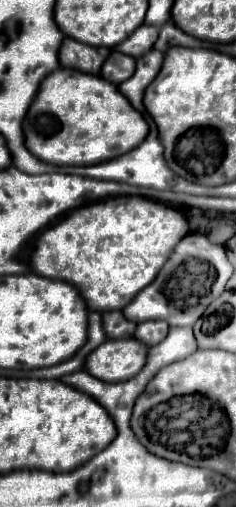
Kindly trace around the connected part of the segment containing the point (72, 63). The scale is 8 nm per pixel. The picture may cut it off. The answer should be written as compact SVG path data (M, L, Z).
M66 37L60 47L58 59L60 59L62 67L70 67L76 71L86 71L90 75L98 75L108 53L110 53L110 49L88 47L86 43L78 43L76 39Z

